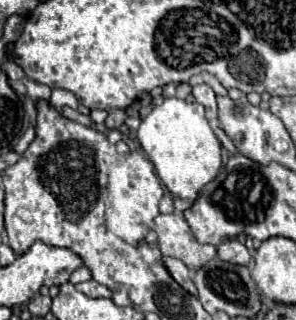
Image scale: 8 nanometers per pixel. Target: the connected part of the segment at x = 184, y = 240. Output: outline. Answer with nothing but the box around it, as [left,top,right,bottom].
[154,213,216,271]

